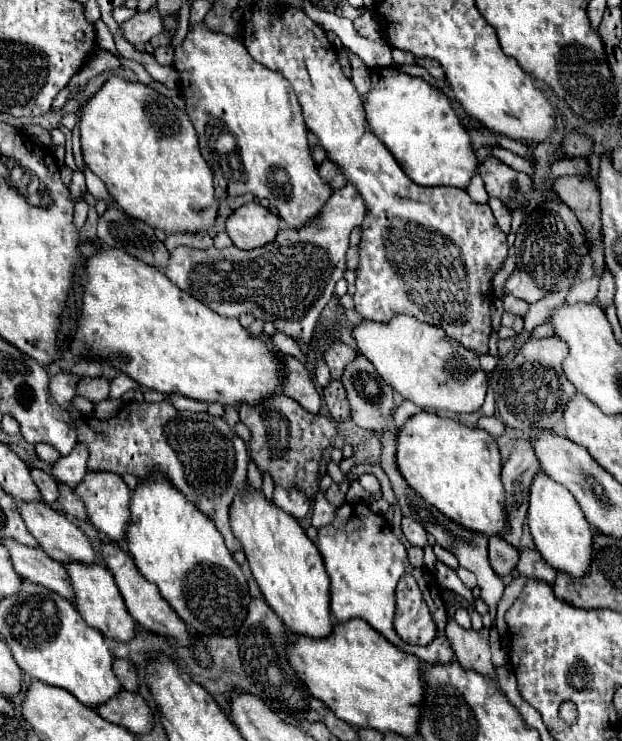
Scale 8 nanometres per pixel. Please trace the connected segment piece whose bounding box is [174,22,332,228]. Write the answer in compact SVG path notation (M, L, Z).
M204 22L192 24L184 42L174 46L174 68L180 72L180 92L186 100L186 114L194 124L202 156L212 168L216 184L224 188L228 196L252 194L258 200L268 200L292 228L300 228L306 220L316 216L322 204L332 196L332 190L316 172L316 164L308 150L308 130L302 108L290 82L280 72L258 64L240 40L208 30Z

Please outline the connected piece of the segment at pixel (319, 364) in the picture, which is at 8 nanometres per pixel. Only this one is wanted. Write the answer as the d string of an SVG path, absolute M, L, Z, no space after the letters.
M316 360L316 368L314 368L314 384L320 386L320 388L324 388L324 386L328 384L328 380L330 380L330 374L328 374L326 364L324 364L322 360Z

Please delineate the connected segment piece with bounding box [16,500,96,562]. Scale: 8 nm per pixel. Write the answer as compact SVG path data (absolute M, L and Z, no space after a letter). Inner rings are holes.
M16 500L16 508L18 508L26 528L30 530L30 534L38 540L40 548L50 558L54 558L58 562L94 562L96 552L94 552L90 540L64 514L60 514L58 510L54 510L52 506L48 506L44 502L22 502L22 500Z

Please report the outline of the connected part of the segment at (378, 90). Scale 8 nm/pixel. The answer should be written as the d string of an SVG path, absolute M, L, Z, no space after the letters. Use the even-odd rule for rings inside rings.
M394 68L372 70L372 88L364 96L364 112L368 130L382 140L382 144L390 150L390 154L396 158L396 162L410 180L414 180L420 186L456 186L456 188L468 186L478 164L470 146L470 138L466 130L460 126L460 120L454 114L450 100L442 92L432 88L428 82L398 72Z

